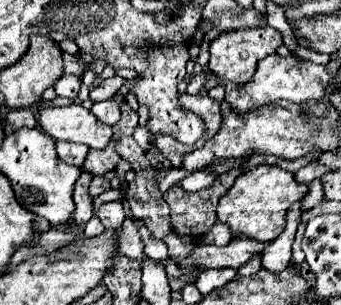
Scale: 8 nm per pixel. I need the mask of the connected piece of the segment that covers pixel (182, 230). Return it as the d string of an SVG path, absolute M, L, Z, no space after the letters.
M230 170L230 172L224 172L220 174L220 178L204 188L204 190L198 190L198 192L186 192L182 190L180 186L172 186L166 194L164 194L164 200L170 204L170 222L174 224L174 232L178 236L202 236L206 234L214 224L216 224L216 206L218 206L218 200L220 196L232 188L234 180L242 174L242 170Z

